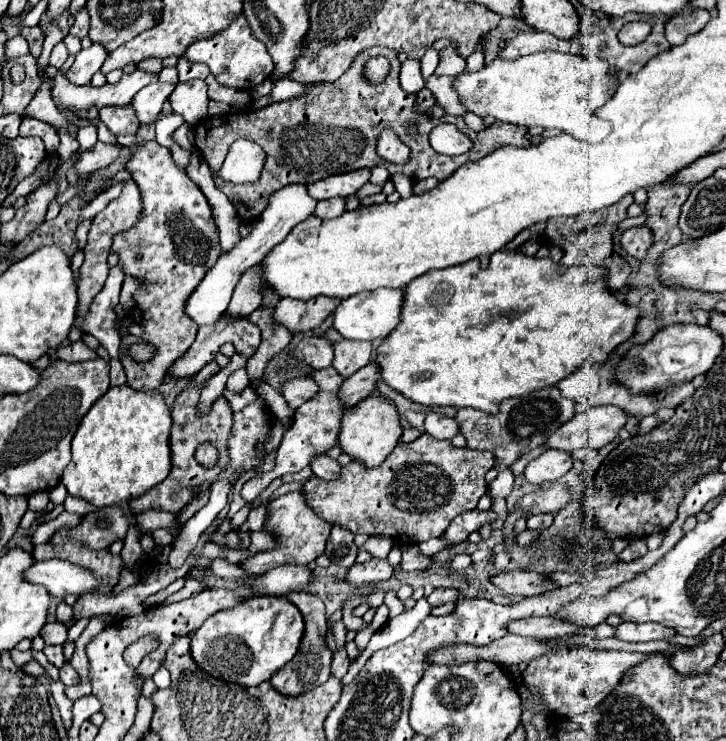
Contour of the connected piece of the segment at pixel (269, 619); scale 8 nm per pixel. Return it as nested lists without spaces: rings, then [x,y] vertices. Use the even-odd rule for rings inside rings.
[[[254,594],[254,596],[246,598],[244,604],[240,604],[240,608],[228,608],[224,612],[216,612],[216,616],[210,616],[192,634],[190,652],[192,652],[192,660],[196,660],[196,664],[204,672],[208,672],[210,676],[234,680],[240,686],[258,686],[258,684],[270,680],[270,676],[276,670],[280,670],[286,662],[290,662],[294,658],[294,654],[298,652],[302,634],[304,634],[302,614],[300,614],[300,610],[292,602],[286,600],[286,596]]]

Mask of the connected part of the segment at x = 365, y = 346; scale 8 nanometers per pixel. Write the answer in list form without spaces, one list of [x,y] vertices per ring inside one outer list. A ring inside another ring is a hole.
[[[340,340],[340,342],[332,342],[332,348],[334,348],[332,366],[338,370],[342,378],[352,376],[372,360],[372,342]]]

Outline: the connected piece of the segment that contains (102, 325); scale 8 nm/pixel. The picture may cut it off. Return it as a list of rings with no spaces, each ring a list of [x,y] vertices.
[[[114,266],[110,270],[106,286],[92,300],[86,318],[76,318],[74,322],[76,328],[80,328],[86,334],[92,334],[108,350],[112,358],[118,358],[118,346],[120,346],[120,334],[114,328],[114,322],[116,322],[114,308],[118,304],[118,296],[120,296],[124,279],[124,272],[118,266]]]

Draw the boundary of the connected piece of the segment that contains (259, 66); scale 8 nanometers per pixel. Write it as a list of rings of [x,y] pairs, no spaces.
[[[240,14],[236,20],[232,20],[232,24],[228,28],[224,28],[220,34],[194,42],[184,52],[184,56],[192,62],[206,64],[222,86],[236,88],[236,90],[250,90],[250,88],[262,84],[272,74],[272,58],[270,58],[266,46],[258,38],[254,38],[254,34],[250,32],[250,26],[248,26],[248,20],[244,14]]]

